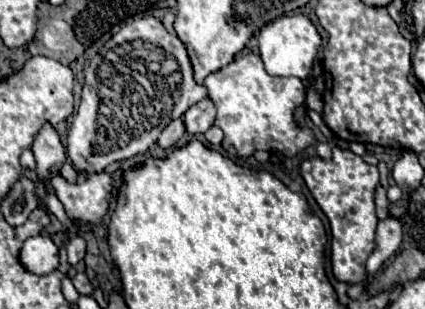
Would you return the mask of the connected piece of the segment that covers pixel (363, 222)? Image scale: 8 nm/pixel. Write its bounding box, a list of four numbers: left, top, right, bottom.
[301,147,379,283]

